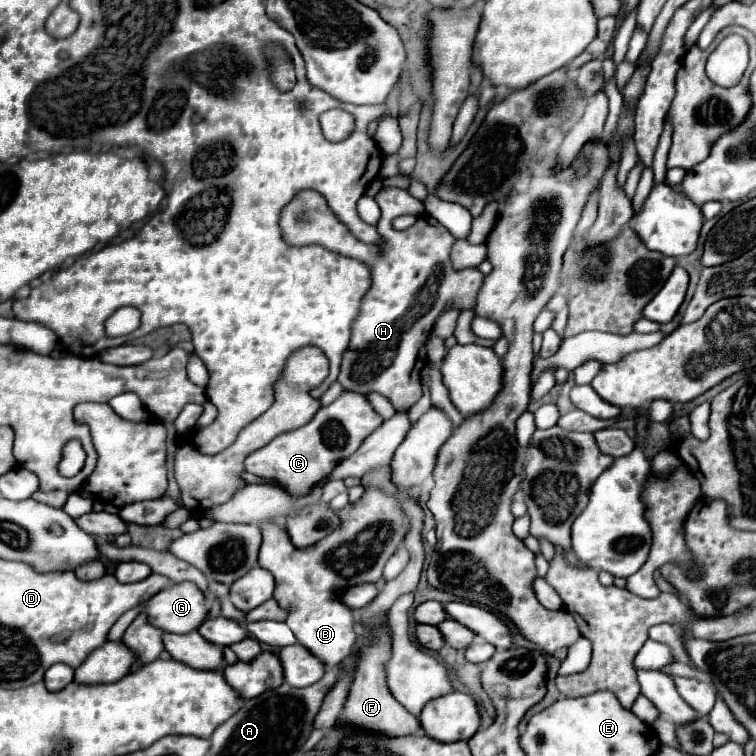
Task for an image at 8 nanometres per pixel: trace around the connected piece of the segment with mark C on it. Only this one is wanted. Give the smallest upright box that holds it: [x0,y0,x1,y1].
[243,391,383,497]

